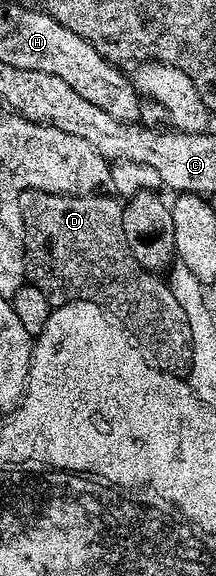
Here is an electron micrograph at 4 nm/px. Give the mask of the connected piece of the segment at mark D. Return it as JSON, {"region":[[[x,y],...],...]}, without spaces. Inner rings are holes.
{"region":[[[26,189],[18,196],[18,212],[23,248],[26,250],[26,272],[29,284],[40,287],[51,306],[85,303],[104,307],[125,327],[127,333],[141,345],[146,356],[158,368],[175,375],[189,374],[194,364],[192,327],[188,327],[188,315],[170,290],[169,284],[159,274],[150,270],[132,255],[128,239],[124,235],[122,205],[114,195],[101,197],[101,192],[73,195],[48,193],[39,189]]]}

